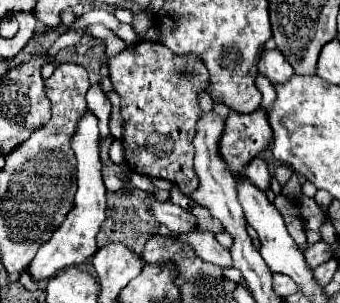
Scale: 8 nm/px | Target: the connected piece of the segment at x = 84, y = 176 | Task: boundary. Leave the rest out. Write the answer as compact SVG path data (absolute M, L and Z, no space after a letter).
M91 111L83 115L83 119L77 125L77 133L73 135L71 147L77 157L77 195L75 195L75 205L67 219L53 231L51 239L43 243L31 261L29 275L33 281L49 279L57 275L57 271L71 267L71 265L81 265L85 263L91 255L95 255L97 245L95 237L99 233L99 227L105 219L105 185L101 179L101 161L99 161L99 129L97 129L97 119Z

